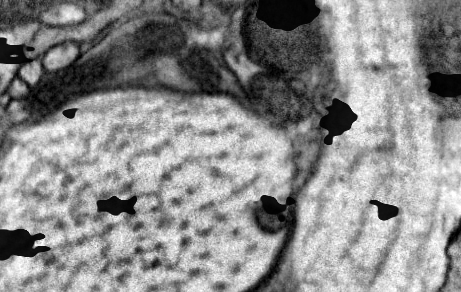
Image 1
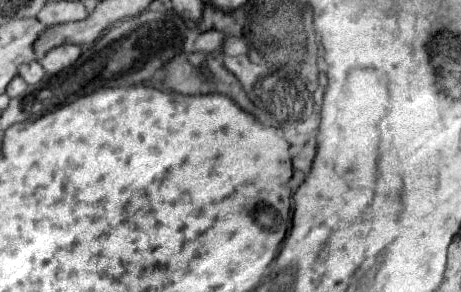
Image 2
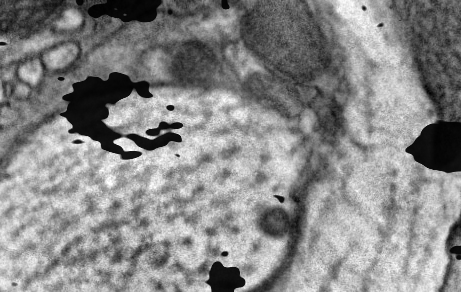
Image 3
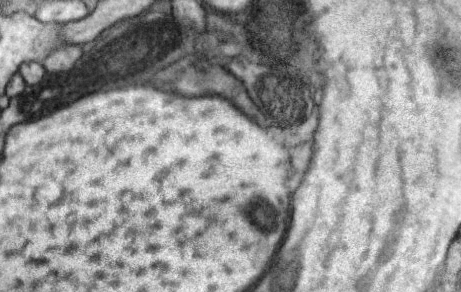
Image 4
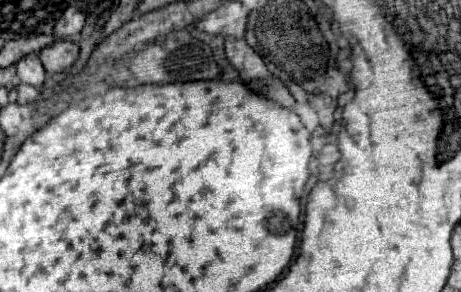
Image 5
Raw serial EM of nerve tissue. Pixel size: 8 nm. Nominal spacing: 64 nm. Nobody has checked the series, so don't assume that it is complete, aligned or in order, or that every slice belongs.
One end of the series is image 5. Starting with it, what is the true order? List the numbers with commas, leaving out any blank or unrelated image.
5, 3, 1, 2, 4

